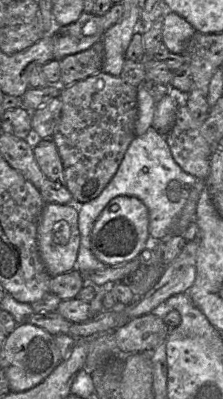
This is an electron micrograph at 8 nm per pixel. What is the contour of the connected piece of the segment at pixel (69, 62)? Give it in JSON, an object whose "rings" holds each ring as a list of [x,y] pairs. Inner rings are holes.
{"rings":[[[101,41],[94,43],[87,50],[68,55],[60,62],[60,81],[61,88],[84,80],[102,71],[104,58],[104,46]]]}

